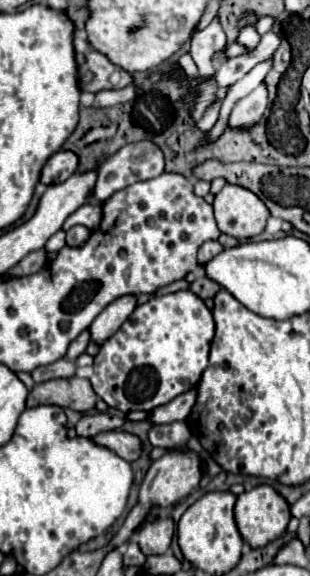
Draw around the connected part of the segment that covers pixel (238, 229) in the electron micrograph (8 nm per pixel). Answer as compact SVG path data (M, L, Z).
M226 184L214 198L214 216L224 234L248 240L264 230L270 212L252 190Z

